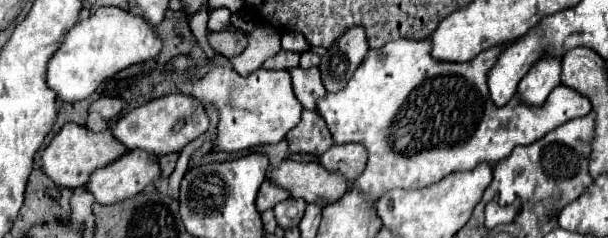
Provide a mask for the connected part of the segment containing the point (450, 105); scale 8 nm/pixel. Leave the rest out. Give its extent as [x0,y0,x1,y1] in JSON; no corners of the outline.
[317,39,591,199]

